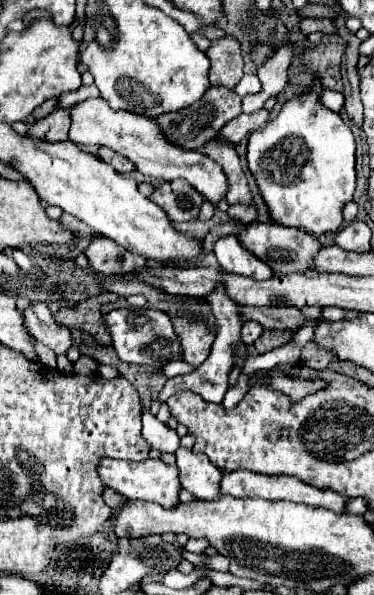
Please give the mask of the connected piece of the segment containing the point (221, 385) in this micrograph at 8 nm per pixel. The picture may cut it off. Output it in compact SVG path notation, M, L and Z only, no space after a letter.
M214 291L214 295L208 295L206 301L210 303L212 307L212 315L216 319L216 339L214 339L214 345L212 345L212 351L208 355L208 359L198 367L194 369L192 373L188 375L178 375L178 377L172 377L166 381L160 397L158 397L158 403L152 403L150 411L152 413L158 413L158 407L162 401L168 401L168 397L172 397L178 389L184 391L192 391L192 393L198 393L202 399L210 401L210 403L222 403L226 391L228 391L228 379L230 379L230 373L238 367L238 361L246 361L250 355L248 355L248 347L242 343L242 337L240 337L240 327L242 327L242 319L238 319L238 311L236 311L236 303L224 295L224 291Z

